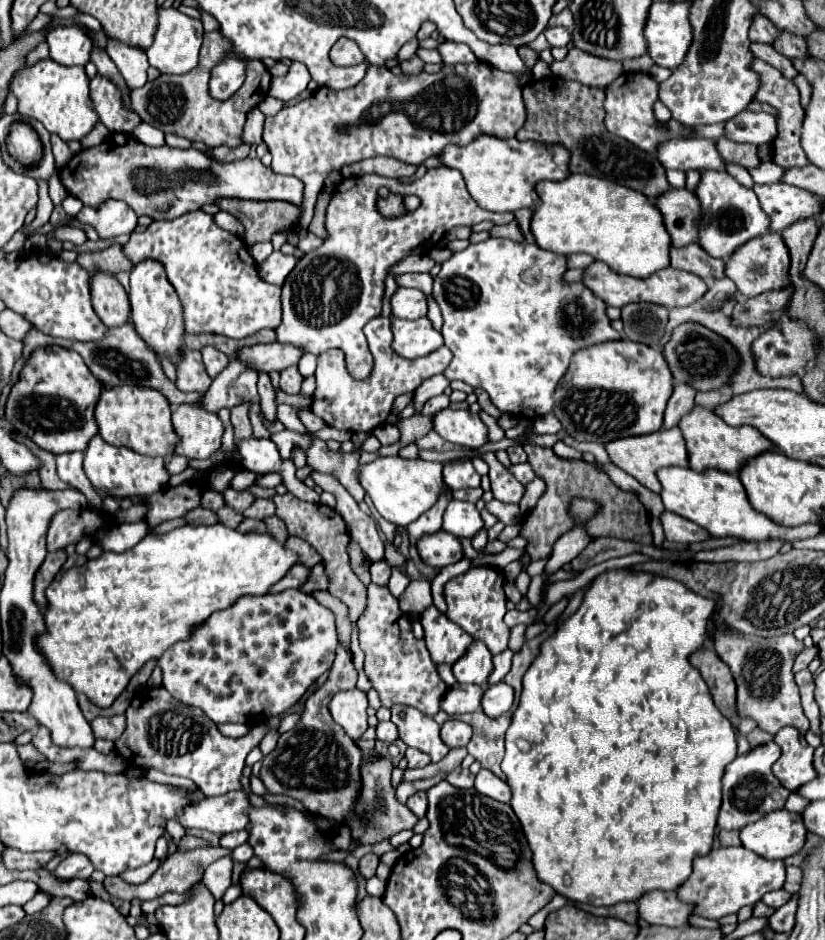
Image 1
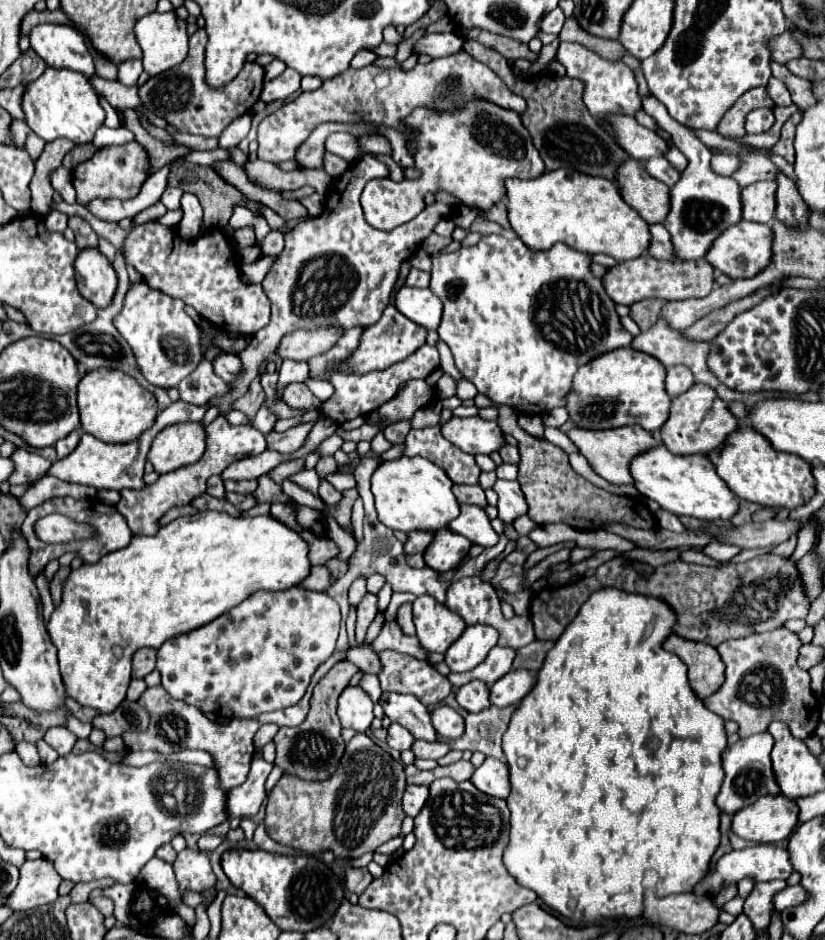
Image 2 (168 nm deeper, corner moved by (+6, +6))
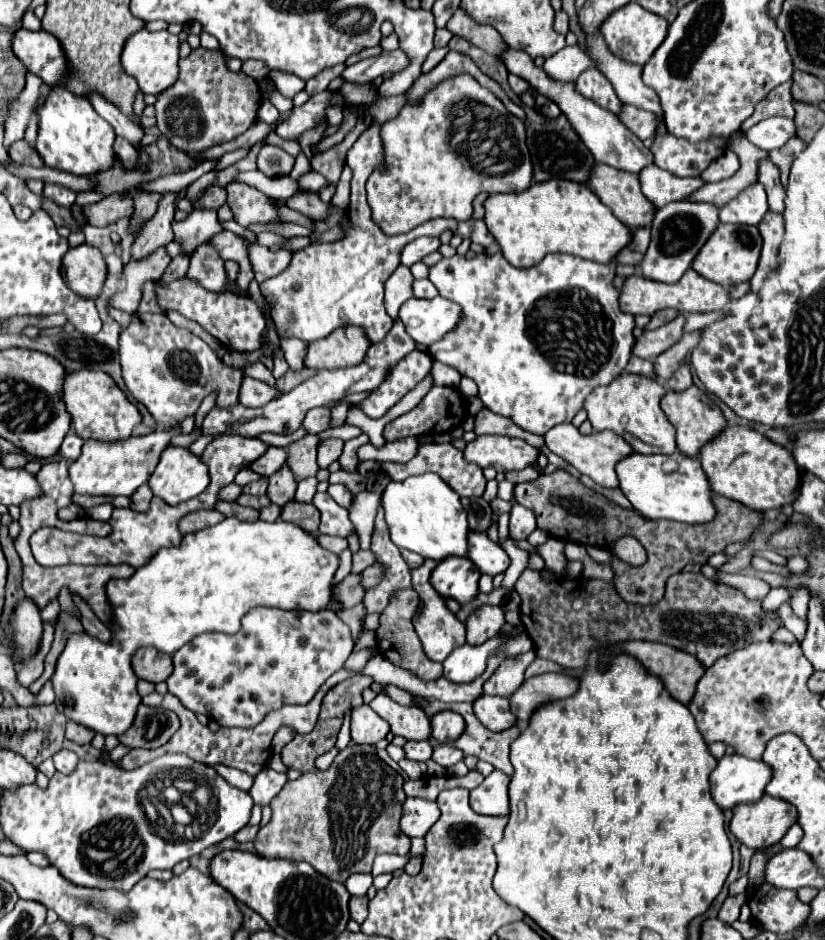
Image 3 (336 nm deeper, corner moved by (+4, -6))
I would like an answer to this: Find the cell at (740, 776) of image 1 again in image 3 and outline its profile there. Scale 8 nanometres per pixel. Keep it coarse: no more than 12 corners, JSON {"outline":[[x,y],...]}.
{"outline":[[724,755],[710,775],[720,809],[756,803],[772,779],[762,759]]}

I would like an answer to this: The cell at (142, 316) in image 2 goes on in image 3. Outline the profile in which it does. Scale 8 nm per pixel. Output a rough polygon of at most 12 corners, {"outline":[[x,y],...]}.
{"outline":[[166,313],[120,333],[126,387],[172,427],[242,371]]}

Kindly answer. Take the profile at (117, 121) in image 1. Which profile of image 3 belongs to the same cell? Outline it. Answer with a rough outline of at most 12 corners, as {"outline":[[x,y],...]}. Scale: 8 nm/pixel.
{"outline":[[116,137],[114,151],[132,167],[138,159],[136,147],[124,137]]}

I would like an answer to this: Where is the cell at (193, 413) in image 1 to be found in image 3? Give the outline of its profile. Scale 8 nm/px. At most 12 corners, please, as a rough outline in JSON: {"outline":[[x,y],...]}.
{"outline":[[186,447],[162,451],[148,481],[170,505],[200,495],[208,467]]}

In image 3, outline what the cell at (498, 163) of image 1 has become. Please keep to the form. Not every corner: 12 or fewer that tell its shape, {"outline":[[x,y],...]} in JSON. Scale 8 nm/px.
{"outline":[[470,75],[382,125],[386,235],[532,185],[524,123]]}

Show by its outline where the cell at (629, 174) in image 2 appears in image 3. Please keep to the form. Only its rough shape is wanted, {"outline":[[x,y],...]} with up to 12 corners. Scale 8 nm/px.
{"outline":[[600,163],[588,187],[626,227],[652,225],[656,207],[636,173]]}

